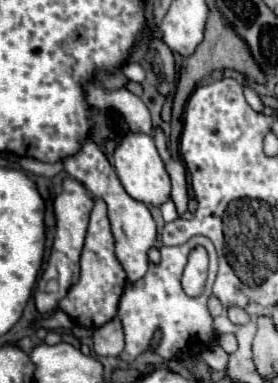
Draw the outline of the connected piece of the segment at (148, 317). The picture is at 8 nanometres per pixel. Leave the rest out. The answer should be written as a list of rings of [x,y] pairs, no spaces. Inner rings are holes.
[[[194,236],[192,240],[188,240],[182,246],[162,246],[160,254],[162,254],[160,264],[158,266],[150,264],[146,276],[142,280],[138,280],[132,290],[124,290],[120,304],[118,304],[118,318],[122,320],[124,336],[126,336],[122,360],[126,360],[126,362],[132,362],[138,354],[146,352],[154,338],[158,338],[156,354],[162,356],[164,360],[190,358],[190,356],[196,356],[198,352],[202,352],[214,344],[212,316],[210,316],[208,306],[206,306],[206,302],[212,294],[212,284],[214,284],[216,270],[218,270],[214,244],[204,236]],[[196,246],[206,248],[208,258],[210,258],[210,266],[208,266],[208,280],[206,280],[204,292],[196,298],[190,298],[182,290],[180,278],[182,278],[186,262],[188,262],[188,254]]]

